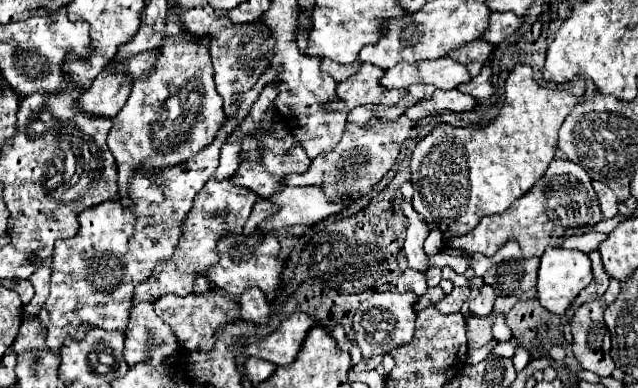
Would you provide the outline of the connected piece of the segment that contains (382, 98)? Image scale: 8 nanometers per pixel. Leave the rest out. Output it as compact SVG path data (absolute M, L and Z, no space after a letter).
M363 63L355 75L337 83L337 95L341 97L341 101L337 101L337 105L329 105L327 111L349 113L351 109L355 109L359 105L367 105L367 103L371 103L371 105L399 103L407 95L407 89L385 89L379 83L381 77L383 77L381 67Z

